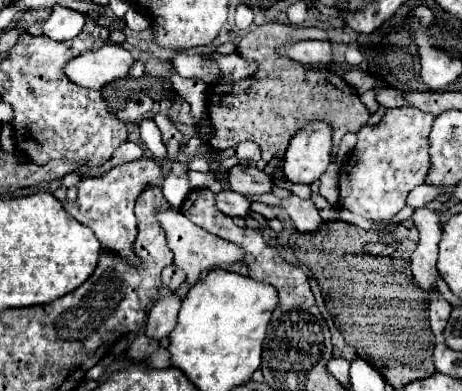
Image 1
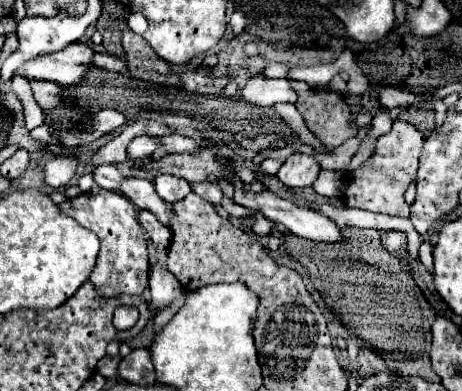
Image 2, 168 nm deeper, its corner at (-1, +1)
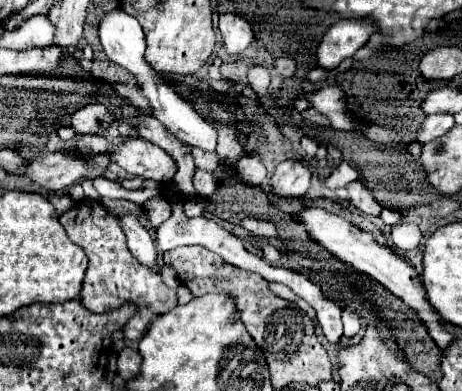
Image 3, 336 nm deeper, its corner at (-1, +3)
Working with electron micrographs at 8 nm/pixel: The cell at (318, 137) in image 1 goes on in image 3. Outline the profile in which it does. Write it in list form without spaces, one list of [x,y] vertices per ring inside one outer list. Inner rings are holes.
[[[282,161],[270,177],[268,191],[278,199],[304,197],[310,187],[310,169],[302,161]]]

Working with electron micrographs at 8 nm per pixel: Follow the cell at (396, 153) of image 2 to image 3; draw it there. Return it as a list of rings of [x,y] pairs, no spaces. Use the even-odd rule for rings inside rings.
[[[360,181],[350,183],[346,189],[350,193],[350,203],[356,209],[360,209],[366,215],[376,215],[376,217],[380,215],[382,205],[376,205],[376,201],[372,201],[372,193],[368,193],[368,189],[364,189],[364,185],[360,185]]]

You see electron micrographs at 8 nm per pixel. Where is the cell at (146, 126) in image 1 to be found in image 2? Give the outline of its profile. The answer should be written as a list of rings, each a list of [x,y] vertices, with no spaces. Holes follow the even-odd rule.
[[[170,173],[156,175],[154,185],[156,185],[158,195],[162,195],[162,199],[166,199],[170,203],[184,199],[192,191],[192,185],[186,179],[178,177],[178,175],[170,175]]]

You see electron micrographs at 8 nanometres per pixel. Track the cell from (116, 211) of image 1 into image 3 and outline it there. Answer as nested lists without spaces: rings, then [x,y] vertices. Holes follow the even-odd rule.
[[[96,201],[78,203],[74,209],[60,217],[60,223],[66,229],[70,241],[82,247],[88,255],[88,271],[80,293],[82,307],[86,307],[92,313],[110,313],[120,309],[124,303],[136,305],[138,311],[124,325],[124,335],[140,339],[156,315],[168,313],[178,305],[176,289],[168,289],[156,271],[148,269],[146,265],[138,263],[136,257],[132,257],[132,253],[126,247],[126,237],[124,231],[120,229],[118,217],[108,213],[100,203]]]

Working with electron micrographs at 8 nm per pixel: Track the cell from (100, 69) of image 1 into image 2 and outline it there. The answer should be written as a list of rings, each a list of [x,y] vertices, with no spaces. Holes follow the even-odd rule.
[[[72,43],[68,47],[64,47],[64,51],[56,51],[56,53],[48,53],[48,55],[40,55],[36,59],[26,61],[22,67],[18,67],[16,73],[22,73],[26,79],[48,79],[48,81],[56,81],[62,85],[76,85],[82,81],[82,77],[86,75],[86,71],[94,65],[94,49],[88,47],[86,43]]]

